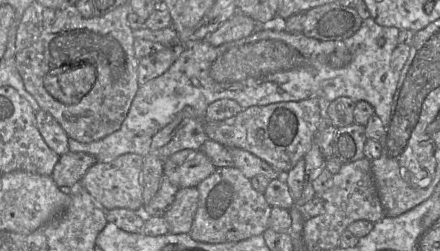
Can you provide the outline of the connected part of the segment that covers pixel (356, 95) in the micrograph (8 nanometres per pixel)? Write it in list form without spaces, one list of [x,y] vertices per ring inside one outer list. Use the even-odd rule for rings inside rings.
[[[369,17],[363,20],[359,30],[351,37],[338,41],[321,41],[303,34],[291,34],[284,30],[284,20],[276,22],[276,26],[262,24],[251,35],[217,47],[210,45],[207,41],[186,45],[178,59],[164,74],[139,87],[128,114],[117,131],[89,143],[69,138],[70,152],[90,154],[97,162],[109,162],[127,153],[135,153],[144,157],[150,152],[153,136],[186,106],[194,108],[198,118],[190,118],[174,137],[158,150],[157,156],[168,158],[182,149],[199,150],[201,145],[209,139],[203,128],[206,108],[212,102],[224,98],[235,100],[245,109],[271,103],[300,101],[311,97],[317,97],[325,102],[331,102],[338,97],[349,97],[355,102],[370,103],[383,124],[387,123],[400,74],[391,66],[391,54],[398,45],[400,32],[398,28],[378,25]],[[379,38],[385,39],[383,46],[378,44]]]

